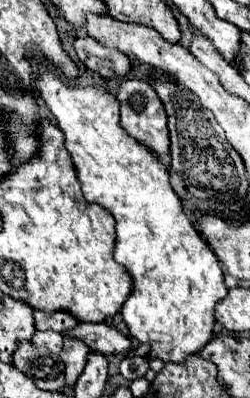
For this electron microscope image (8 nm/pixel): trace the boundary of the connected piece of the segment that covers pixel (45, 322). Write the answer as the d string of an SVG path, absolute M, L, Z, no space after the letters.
M35 310L35 326L37 330L53 330L53 332L69 332L73 330L73 326L79 324L79 320L75 316L71 316L65 310L55 310L55 312L43 312L43 310Z

